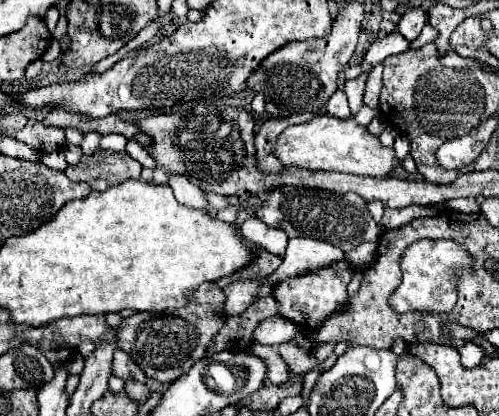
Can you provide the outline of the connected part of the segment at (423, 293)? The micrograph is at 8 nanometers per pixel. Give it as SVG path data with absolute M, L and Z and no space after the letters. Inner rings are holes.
M419 240L411 244L403 254L403 282L391 296L391 306L397 312L425 312L447 314L455 302L455 278L453 272L471 270L471 256L451 240Z

